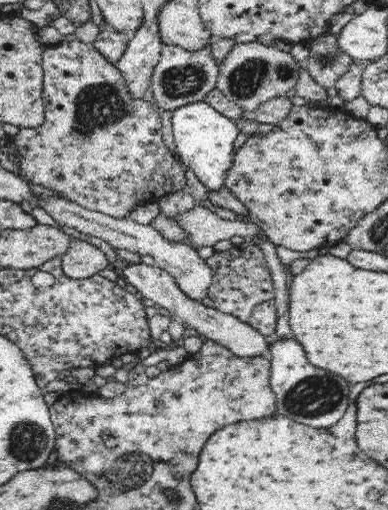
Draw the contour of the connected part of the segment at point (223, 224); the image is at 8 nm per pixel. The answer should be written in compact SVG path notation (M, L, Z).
M200 206L174 219L186 229L187 242L198 249L204 246L214 247L222 240L230 240L232 236L251 240L256 235L262 235L266 239L265 234L252 221L242 222L238 218L234 221L222 219Z

